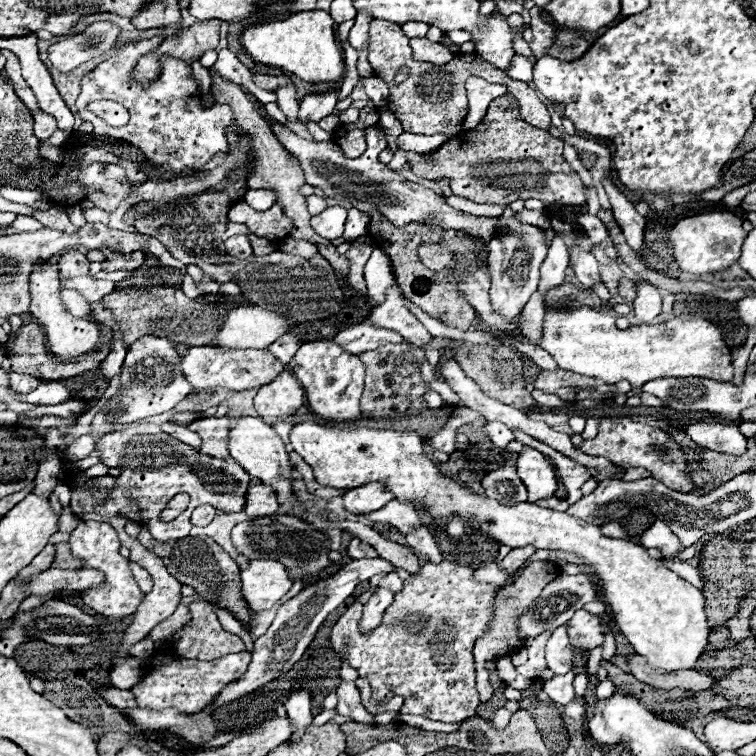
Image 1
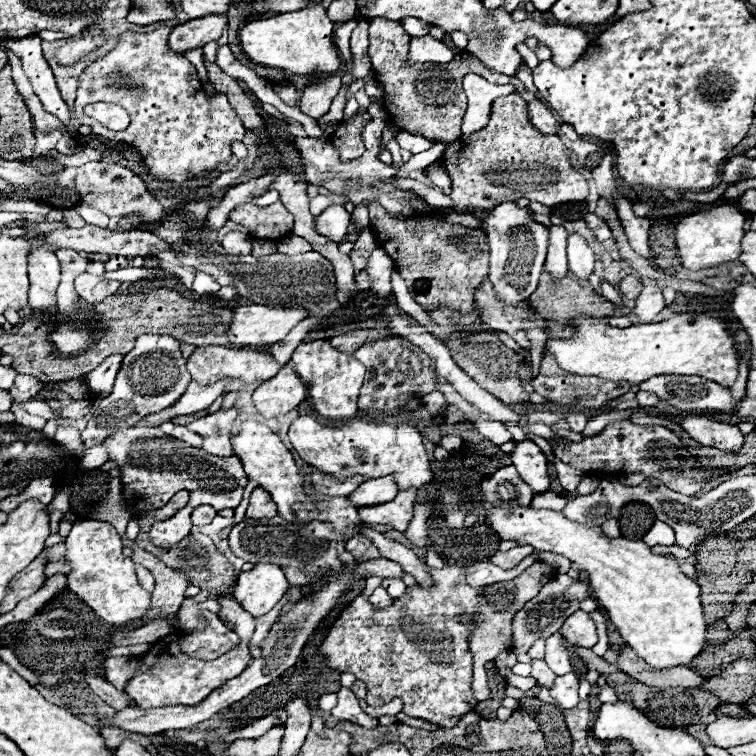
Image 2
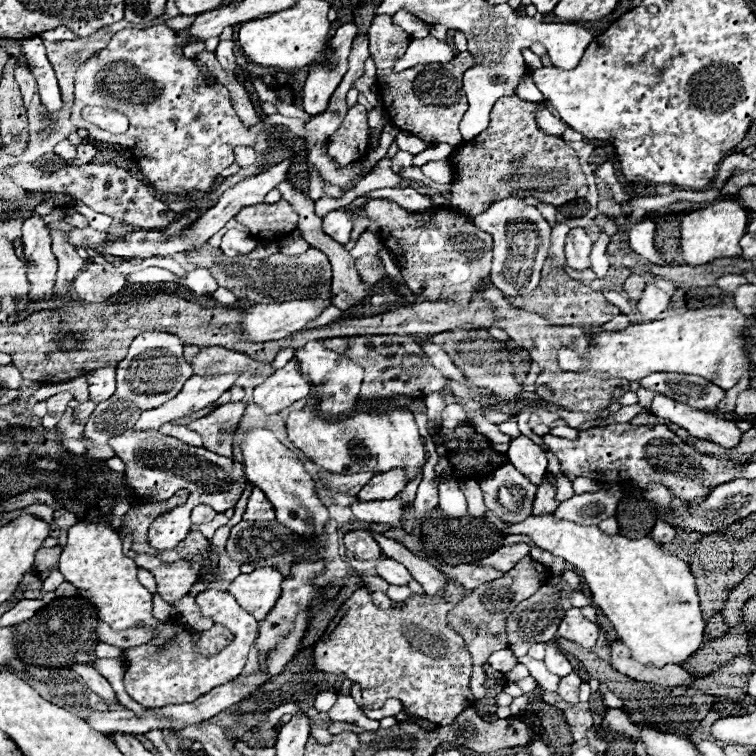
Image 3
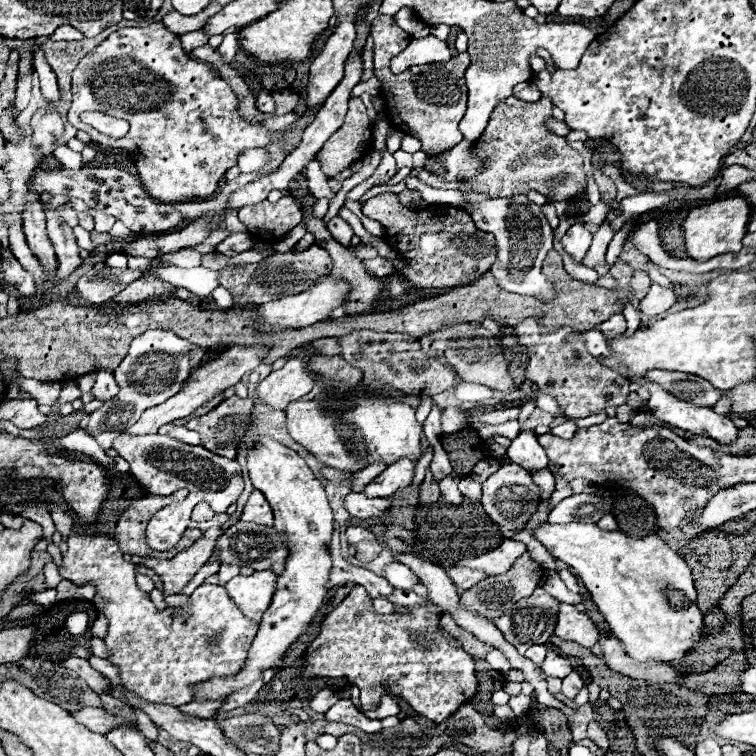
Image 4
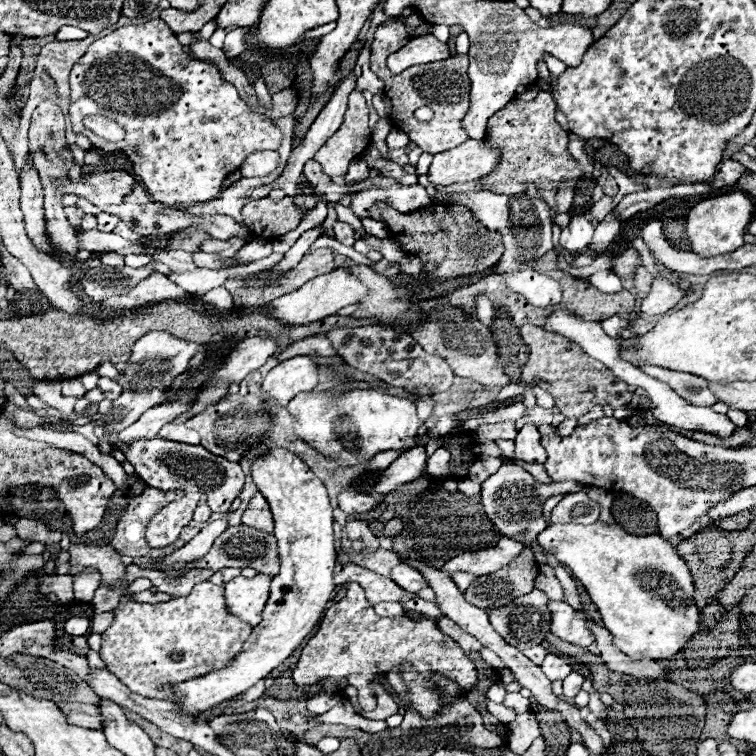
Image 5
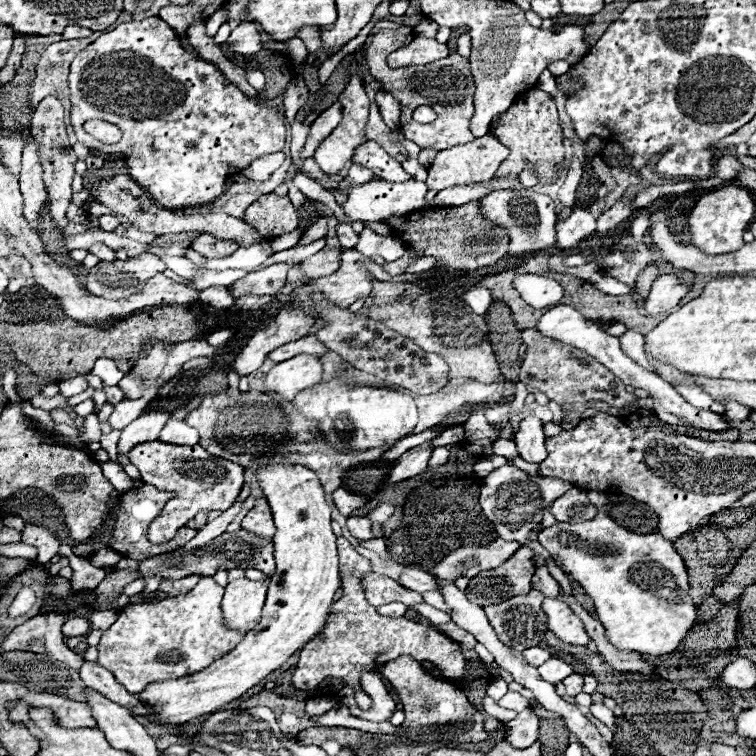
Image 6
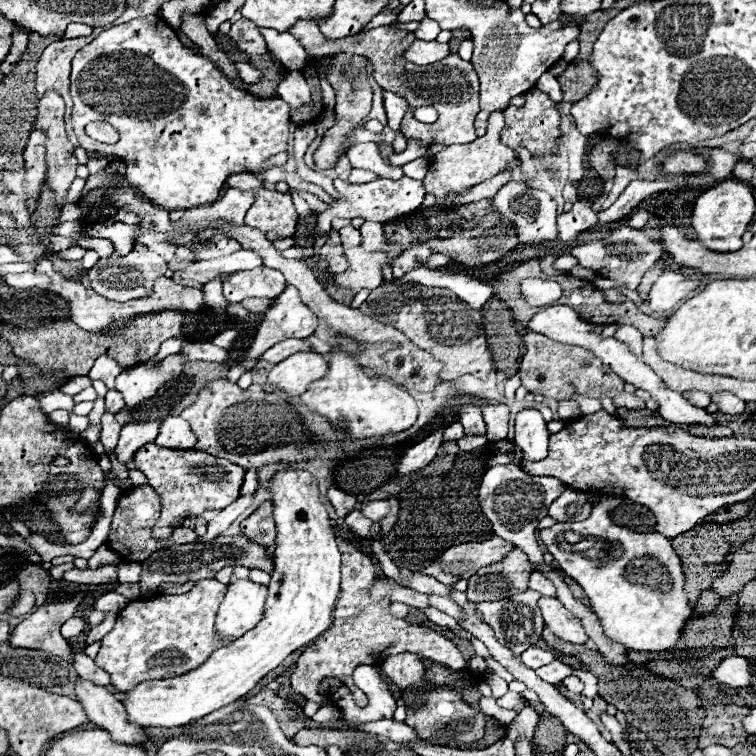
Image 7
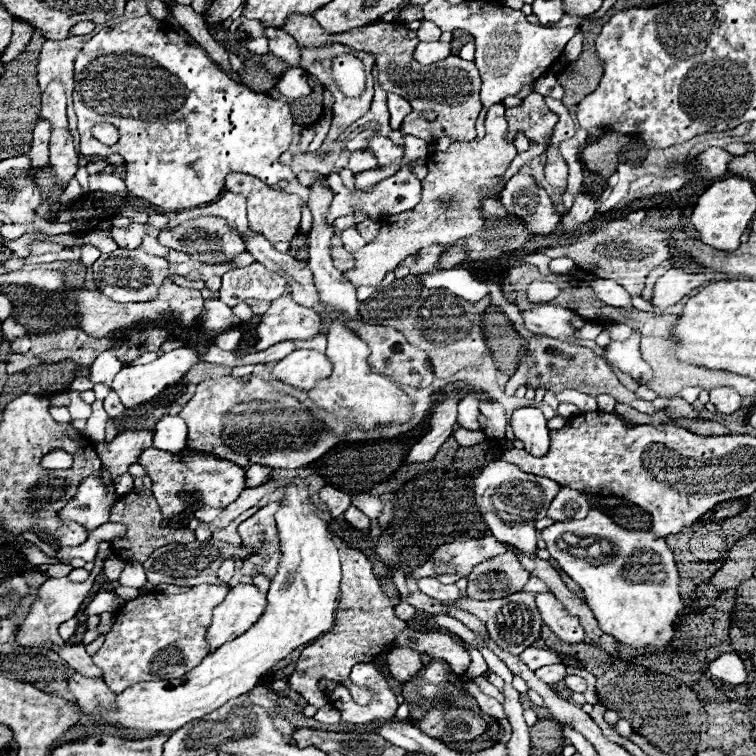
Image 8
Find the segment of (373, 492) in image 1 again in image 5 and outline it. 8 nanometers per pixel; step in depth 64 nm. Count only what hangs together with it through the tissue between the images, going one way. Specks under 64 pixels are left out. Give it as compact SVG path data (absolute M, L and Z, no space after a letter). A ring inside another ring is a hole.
M422 446L412 448L410 452L402 454L400 458L396 458L378 478L378 482L372 486L370 492L374 494L388 494L394 492L398 486L412 482L420 476L422 468L426 462L426 452Z

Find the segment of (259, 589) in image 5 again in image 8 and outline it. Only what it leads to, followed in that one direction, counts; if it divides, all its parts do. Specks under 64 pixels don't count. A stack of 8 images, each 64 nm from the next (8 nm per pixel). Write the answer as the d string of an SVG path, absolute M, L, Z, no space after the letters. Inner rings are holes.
M240 582L230 588L224 602L214 608L214 618L208 628L210 650L220 648L228 640L244 634L264 614L266 594L254 584Z

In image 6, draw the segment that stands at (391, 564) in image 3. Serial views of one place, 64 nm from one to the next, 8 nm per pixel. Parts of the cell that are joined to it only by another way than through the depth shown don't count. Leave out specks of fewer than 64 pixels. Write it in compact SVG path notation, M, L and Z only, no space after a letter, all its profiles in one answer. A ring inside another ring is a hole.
M406 566L404 570L402 570L402 574L398 576L398 582L404 586L404 588L408 588L408 590L414 590L414 592L428 592L428 590L438 590L438 584L436 584L436 580L428 574L428 572L424 572L424 570L418 570L418 568L414 568L414 566Z

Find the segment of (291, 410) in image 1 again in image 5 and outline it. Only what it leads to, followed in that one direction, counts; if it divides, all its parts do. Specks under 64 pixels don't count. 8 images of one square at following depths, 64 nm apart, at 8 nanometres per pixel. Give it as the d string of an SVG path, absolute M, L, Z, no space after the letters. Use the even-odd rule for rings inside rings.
M294 356L290 360L280 362L276 368L268 372L268 376L262 382L262 394L264 400L276 400L278 406L286 406L296 394L310 392L318 384L318 366L308 356Z

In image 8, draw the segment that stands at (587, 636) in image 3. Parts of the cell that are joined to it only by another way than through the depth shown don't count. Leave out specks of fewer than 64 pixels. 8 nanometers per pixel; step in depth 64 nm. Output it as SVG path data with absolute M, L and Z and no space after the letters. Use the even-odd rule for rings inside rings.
M538 594L536 596L536 606L542 614L544 624L564 642L568 644L578 644L584 642L584 630L578 622L576 616L568 614L568 610L552 596L552 594Z

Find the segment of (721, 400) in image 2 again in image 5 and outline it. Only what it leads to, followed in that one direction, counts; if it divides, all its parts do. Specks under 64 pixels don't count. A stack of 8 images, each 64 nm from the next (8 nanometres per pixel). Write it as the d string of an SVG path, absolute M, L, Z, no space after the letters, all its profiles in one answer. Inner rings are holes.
M644 366L642 370L648 376L656 376L656 380L664 380L678 396L682 396L690 404L704 404L704 406L716 404L716 396L710 392L708 382L694 376L694 374L664 370L658 366Z

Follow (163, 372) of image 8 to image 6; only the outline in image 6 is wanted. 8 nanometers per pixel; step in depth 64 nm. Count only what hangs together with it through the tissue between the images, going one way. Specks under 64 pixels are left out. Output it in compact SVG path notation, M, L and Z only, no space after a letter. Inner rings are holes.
M124 376L122 380L120 380L120 384L118 384L130 398L138 398L142 392L144 392L144 380L142 378L138 378L138 376Z

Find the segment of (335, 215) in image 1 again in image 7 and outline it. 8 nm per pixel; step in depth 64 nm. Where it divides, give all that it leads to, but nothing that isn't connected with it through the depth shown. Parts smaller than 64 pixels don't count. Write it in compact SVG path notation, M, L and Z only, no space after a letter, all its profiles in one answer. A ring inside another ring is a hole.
M350 224L340 228L340 238L342 238L342 246L344 248L354 248L354 246L360 246L360 232L356 228L352 228Z

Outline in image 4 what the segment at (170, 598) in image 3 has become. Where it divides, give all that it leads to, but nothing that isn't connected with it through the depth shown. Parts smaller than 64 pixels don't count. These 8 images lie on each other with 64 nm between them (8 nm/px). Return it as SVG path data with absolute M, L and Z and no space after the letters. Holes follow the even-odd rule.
M210 528L204 536L190 548L178 552L172 560L156 560L156 558L142 558L140 564L154 570L162 580L164 596L180 594L188 582L210 558L214 542L220 534L220 528Z

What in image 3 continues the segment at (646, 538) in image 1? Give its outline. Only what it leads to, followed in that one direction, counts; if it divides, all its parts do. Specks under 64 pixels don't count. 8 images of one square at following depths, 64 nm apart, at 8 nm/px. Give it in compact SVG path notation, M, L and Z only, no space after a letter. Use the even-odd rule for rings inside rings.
M658 520L658 522L654 524L652 532L650 532L650 538L656 540L658 544L670 544L670 542L674 540L674 536L676 536L676 530L674 530L670 524L662 522L662 520Z

